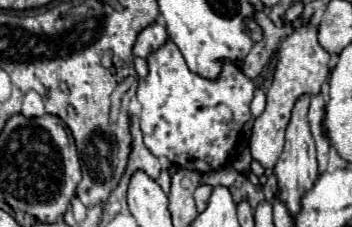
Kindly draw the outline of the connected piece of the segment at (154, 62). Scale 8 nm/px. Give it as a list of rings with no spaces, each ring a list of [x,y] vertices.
[[[166,43],[146,57],[148,75],[138,83],[138,101],[142,105],[140,127],[146,147],[160,159],[176,167],[196,173],[208,173],[236,159],[240,133],[246,121],[252,119],[250,103],[254,81],[242,73],[238,65],[224,59],[216,79],[192,73],[176,43]]]

